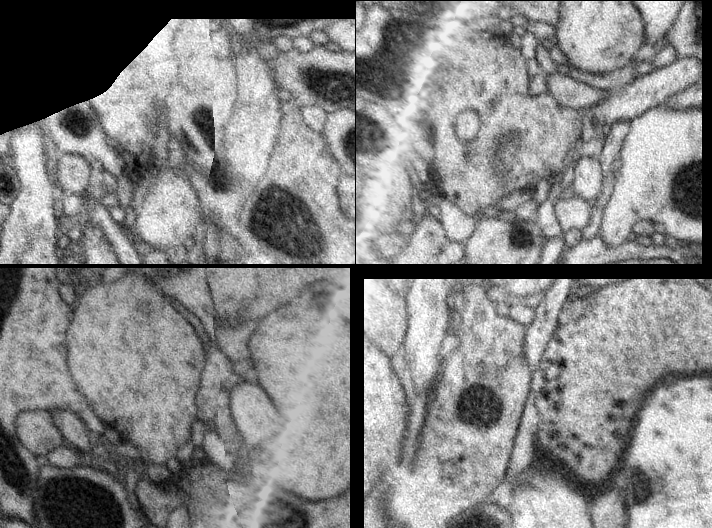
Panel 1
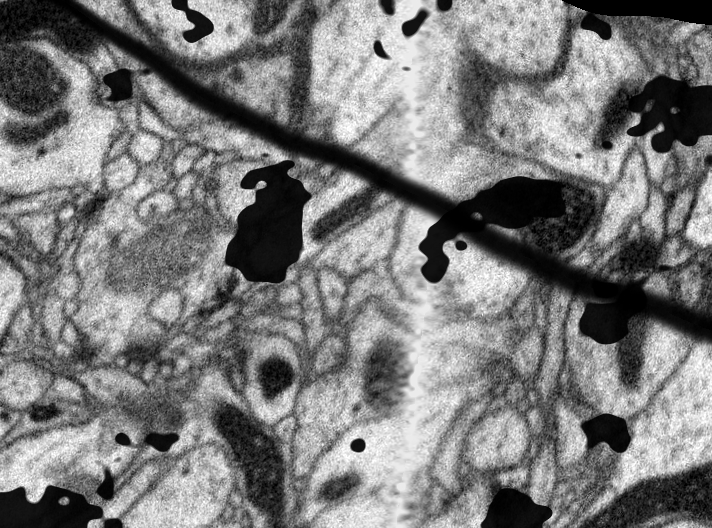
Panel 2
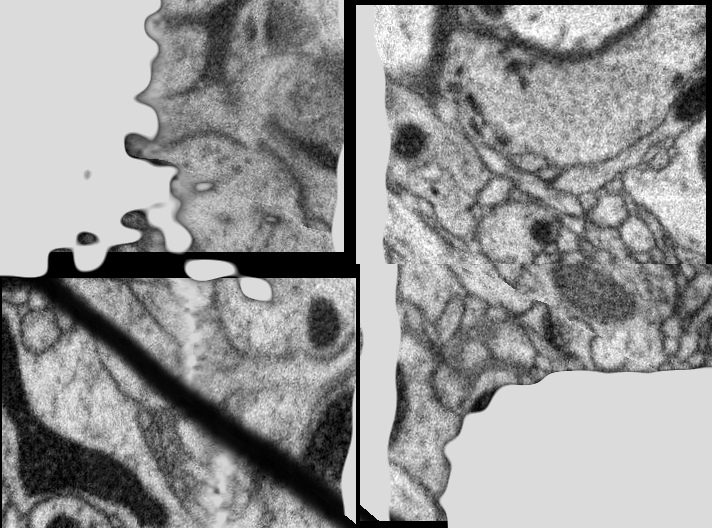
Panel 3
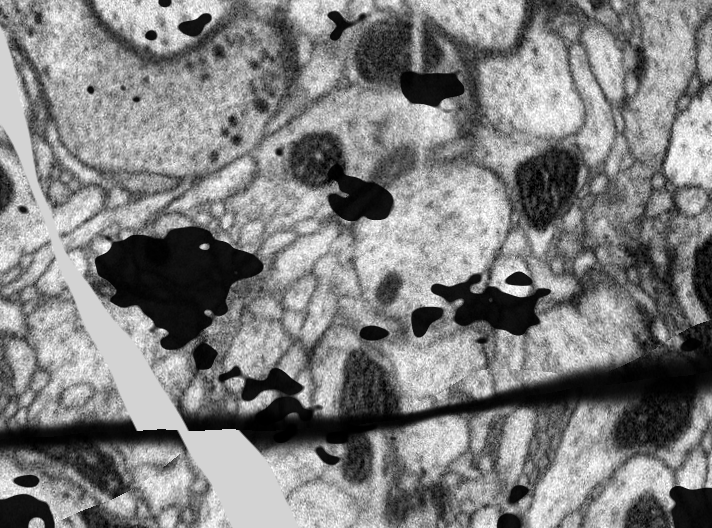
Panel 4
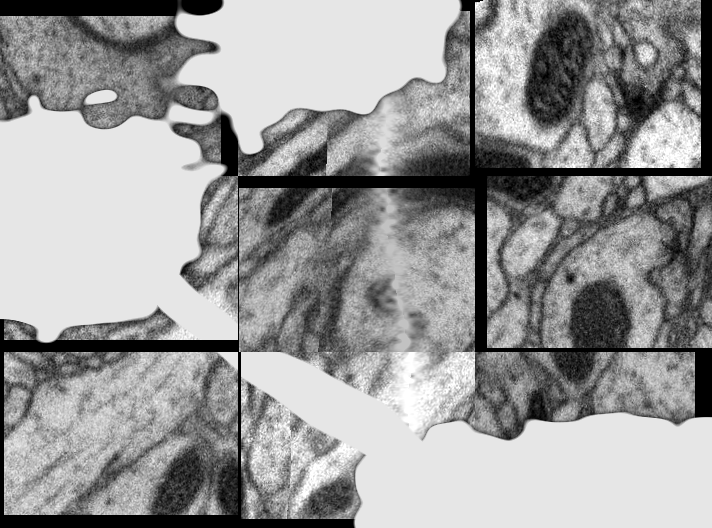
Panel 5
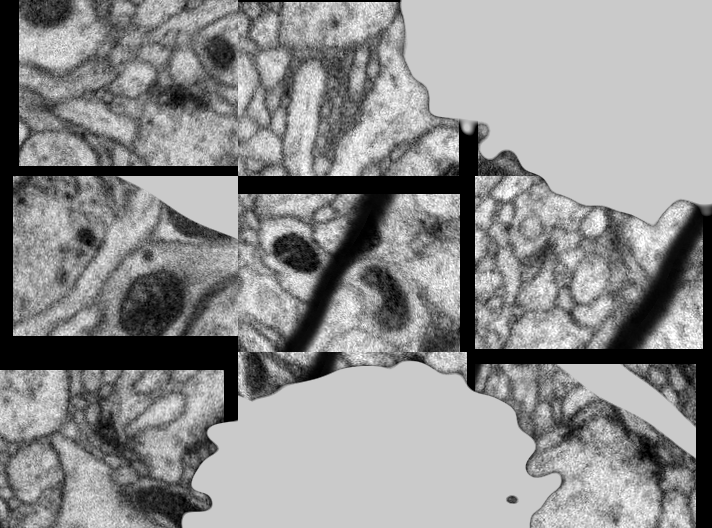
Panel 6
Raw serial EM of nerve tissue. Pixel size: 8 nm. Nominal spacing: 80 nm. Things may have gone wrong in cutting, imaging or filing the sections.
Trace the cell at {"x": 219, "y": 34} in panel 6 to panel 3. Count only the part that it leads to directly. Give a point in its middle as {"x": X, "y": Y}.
{"x": 514, "y": 232}

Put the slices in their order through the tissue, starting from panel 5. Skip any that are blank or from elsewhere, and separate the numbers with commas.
5, 2, 3, 1, 4, 6

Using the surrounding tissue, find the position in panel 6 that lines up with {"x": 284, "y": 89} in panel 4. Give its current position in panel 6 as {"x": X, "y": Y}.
{"x": 105, "y": 237}

